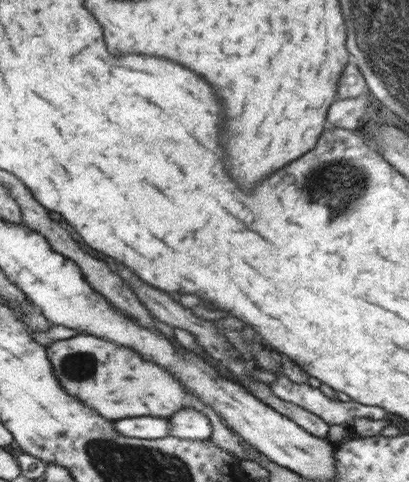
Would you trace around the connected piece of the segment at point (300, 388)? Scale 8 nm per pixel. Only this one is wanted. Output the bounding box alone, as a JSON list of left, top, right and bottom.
[266,370,386,425]

